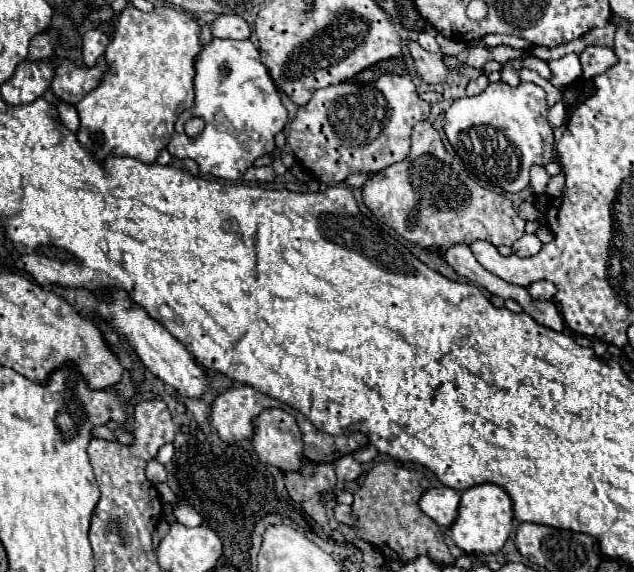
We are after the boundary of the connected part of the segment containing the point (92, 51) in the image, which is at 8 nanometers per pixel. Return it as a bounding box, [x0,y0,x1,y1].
[83,30,109,68]

